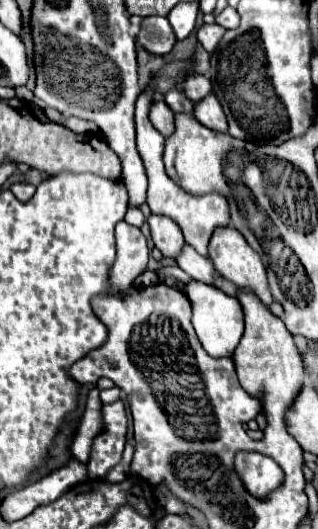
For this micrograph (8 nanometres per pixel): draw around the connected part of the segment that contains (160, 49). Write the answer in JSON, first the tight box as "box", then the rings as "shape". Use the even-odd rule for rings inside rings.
{"box":[138,16,176,56],"shape":[[[150,16],[150,18],[142,18],[138,42],[146,52],[154,56],[166,56],[172,50],[176,38],[166,18]]]}

